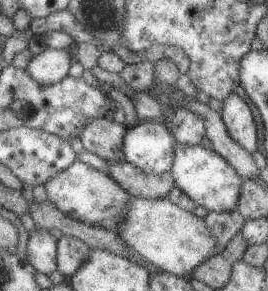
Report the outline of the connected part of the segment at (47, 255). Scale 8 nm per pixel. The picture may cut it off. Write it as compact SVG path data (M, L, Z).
M40 227L29 233L29 260L35 265L37 272L49 275L59 270L59 240L56 240L56 236L50 230Z

